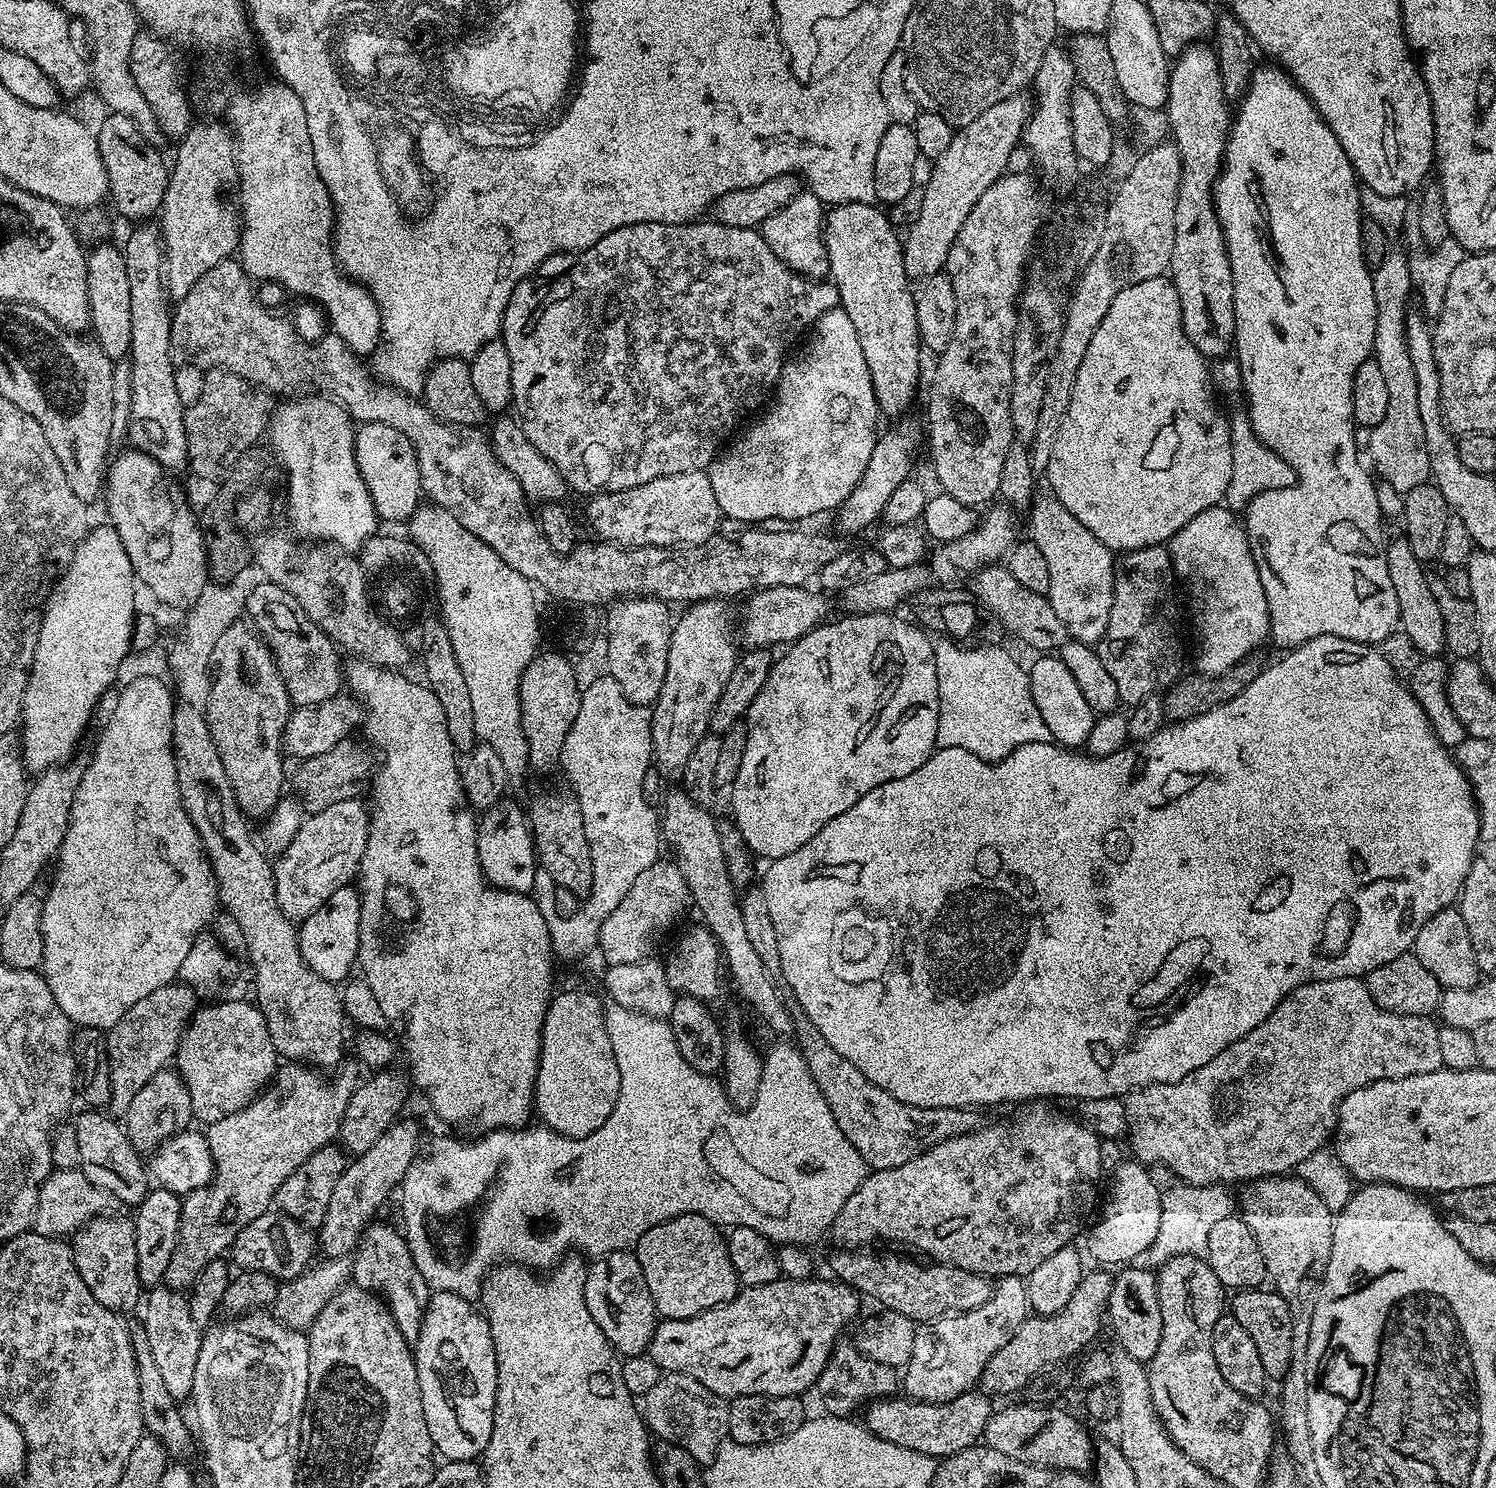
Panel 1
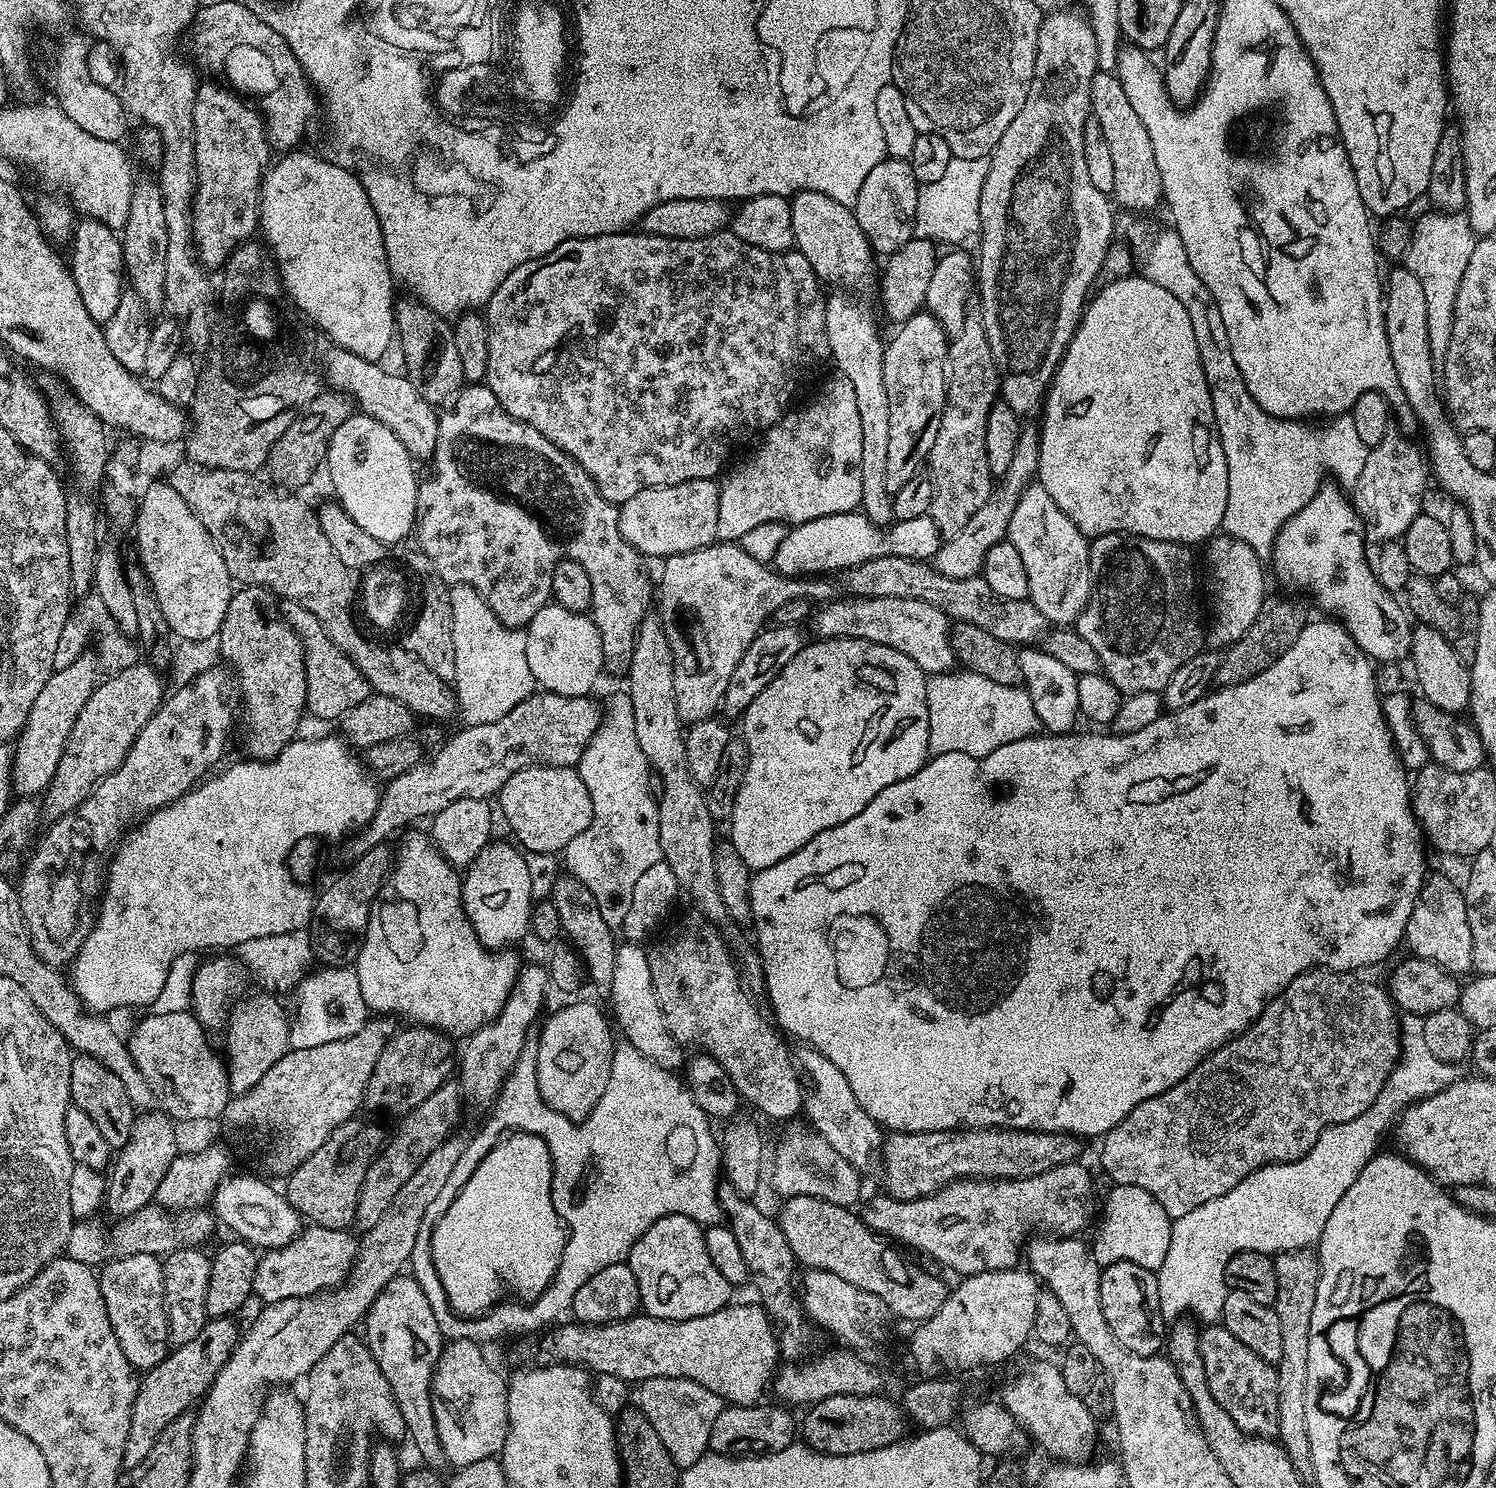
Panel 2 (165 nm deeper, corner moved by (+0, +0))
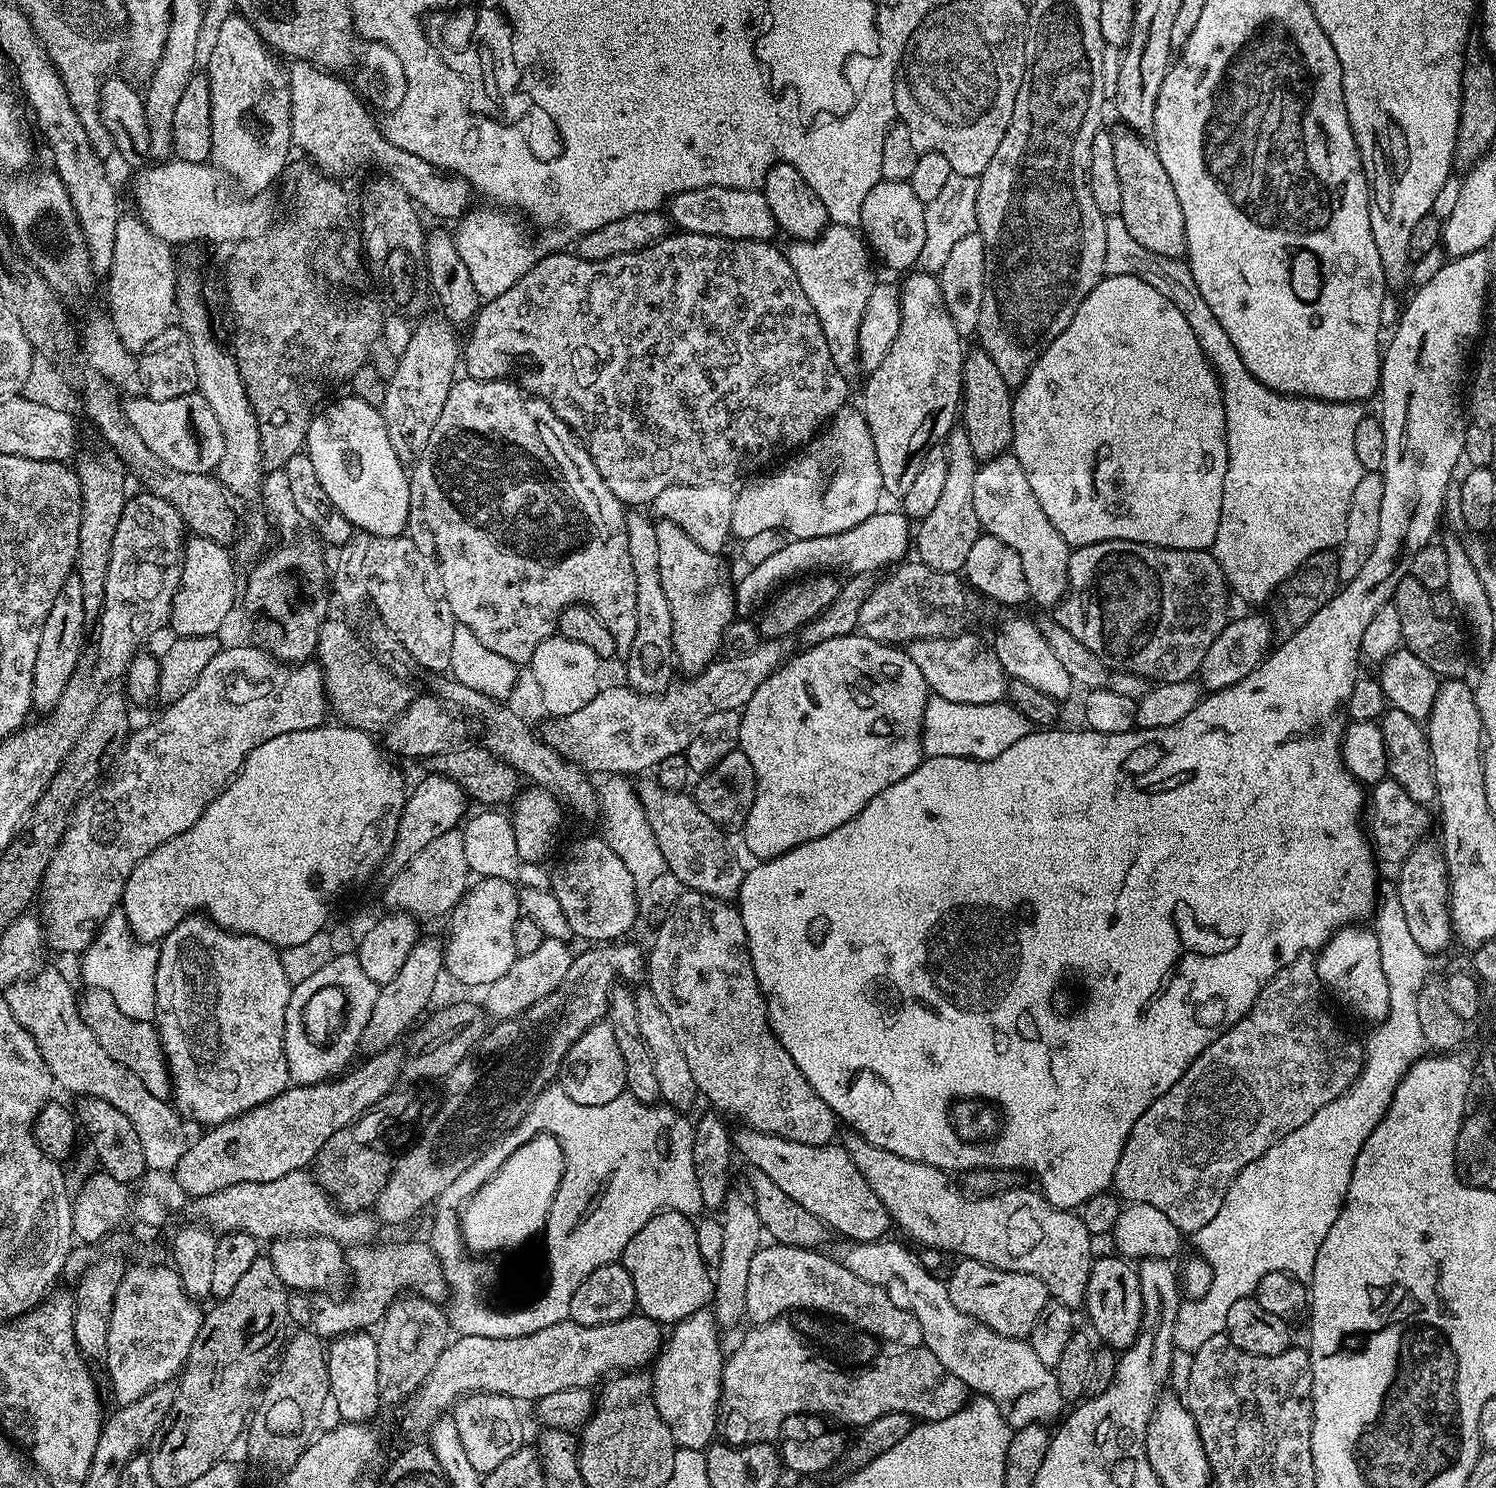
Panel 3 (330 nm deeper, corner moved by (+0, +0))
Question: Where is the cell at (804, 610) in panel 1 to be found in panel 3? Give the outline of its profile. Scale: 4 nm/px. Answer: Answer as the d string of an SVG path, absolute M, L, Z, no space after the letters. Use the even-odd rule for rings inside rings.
M969 630L954 637L932 637L915 640L906 651L914 666L922 670L929 689L935 695L959 704L998 704L1005 699L1009 677L991 643Z

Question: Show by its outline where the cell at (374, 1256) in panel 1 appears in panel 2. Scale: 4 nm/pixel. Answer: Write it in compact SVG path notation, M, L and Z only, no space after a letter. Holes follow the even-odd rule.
M401 1274L386 1282L364 1317L363 1328L368 1348L378 1362L386 1382L390 1382L398 1410L402 1410L407 1439L416 1443L416 1452L424 1459L421 1461L427 1467L443 1469L446 1459L432 1405L432 1375L440 1353L444 1351L446 1337L440 1333L438 1318L434 1318L434 1310L430 1310L430 1301L426 1299L426 1293L416 1277Z

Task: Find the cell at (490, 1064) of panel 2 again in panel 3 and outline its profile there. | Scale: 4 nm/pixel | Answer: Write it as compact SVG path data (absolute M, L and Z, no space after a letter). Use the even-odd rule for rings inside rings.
M544 939L542 946L538 946L538 950L532 951L525 956L517 956L515 962L510 966L510 970L506 970L506 974L502 974L502 978L498 978L498 982L487 985L483 989L482 1007L489 1017L495 1018L497 1021L509 1020L512 1017L518 1017L534 1007L542 998L549 996L553 990L562 982L562 978L566 978L566 970L570 970L572 965L573 949L570 950L569 945L563 940Z

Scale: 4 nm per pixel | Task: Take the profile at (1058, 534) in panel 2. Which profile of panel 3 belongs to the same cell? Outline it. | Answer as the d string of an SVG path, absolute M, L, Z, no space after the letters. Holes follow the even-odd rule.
M1011 454L996 456L992 460L985 460L976 469L974 478L974 514L978 514L981 529L994 538L1002 538L1018 558L1022 558L1022 571L1026 573L1026 586L1030 586L1030 597L1040 604L1055 606L1060 603L1064 593L1068 590L1068 553L1070 545L1058 530L1054 530L1054 522L1046 518L1042 506L1038 506L1038 498L1034 498L1034 490L1030 490L1030 482L1026 482L1026 474L1018 462L1018 458Z

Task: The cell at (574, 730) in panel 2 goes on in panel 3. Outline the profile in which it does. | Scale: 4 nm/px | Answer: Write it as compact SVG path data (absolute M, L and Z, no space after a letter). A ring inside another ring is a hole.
M791 635L776 639L765 639L757 643L754 654L746 654L742 658L720 658L708 665L702 672L691 678L680 678L668 685L664 692L655 696L645 696L627 686L621 688L601 687L582 710L574 714L566 714L549 719L542 731L542 739L550 745L559 756L579 766L585 773L604 772L603 774L632 774L628 772L644 772L655 769L662 758L679 756L687 749L692 736L710 718L710 714L722 714L722 710L740 710L750 702L754 690L766 682L766 678L775 672L785 660L793 655L793 637Z

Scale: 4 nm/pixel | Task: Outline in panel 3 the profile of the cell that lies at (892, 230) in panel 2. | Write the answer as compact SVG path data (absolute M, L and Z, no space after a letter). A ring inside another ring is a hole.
M881 179L874 190L866 194L866 202L862 202L859 231L879 263L881 260L886 267L900 273L917 267L922 246L926 243L924 208L925 203L914 194L907 180Z

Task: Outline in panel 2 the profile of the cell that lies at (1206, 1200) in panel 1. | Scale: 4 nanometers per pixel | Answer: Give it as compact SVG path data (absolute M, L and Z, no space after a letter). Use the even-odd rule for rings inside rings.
M1411 1014L1405 1015L1400 1020L1400 1031L1402 1033L1402 1047L1400 1058L1396 1062L1396 1069L1386 1078L1386 1086L1382 1086L1382 1094L1374 1098L1370 1110L1358 1114L1358 1118L1350 1118L1350 1122L1342 1122L1322 1130L1318 1142L1302 1158L1291 1160L1285 1164L1267 1164L1254 1174L1242 1178L1234 1190L1226 1190L1218 1198L1210 1198L1210 1202L1202 1202L1202 1206L1190 1210L1190 1214L1182 1214L1172 1222L1172 1233L1170 1234L1170 1250L1166 1250L1166 1258L1162 1266L1156 1272L1158 1282L1158 1298L1162 1318L1166 1322L1176 1322L1185 1315L1191 1314L1197 1321L1205 1325L1217 1323L1222 1314L1222 1302L1226 1302L1226 1294L1229 1287L1224 1281L1224 1271L1239 1252L1266 1252L1279 1254L1282 1252L1299 1252L1308 1250L1319 1241L1322 1230L1326 1226L1330 1214L1334 1214L1334 1206L1342 1202L1342 1194L1354 1186L1354 1178L1362 1174L1362 1166L1370 1162L1377 1155L1380 1139L1384 1131L1391 1129L1397 1123L1398 1117L1405 1108L1424 1100L1435 1092L1445 1092L1448 1087L1461 1079L1461 1069L1455 1064L1442 1062L1442 1058L1434 1058L1434 1053L1426 1047L1426 1038L1422 1038L1423 1019Z

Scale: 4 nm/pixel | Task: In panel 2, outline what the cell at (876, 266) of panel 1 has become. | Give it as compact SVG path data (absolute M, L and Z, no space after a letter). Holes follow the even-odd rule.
M797 192L790 203L795 251L802 253L806 262L810 262L817 278L825 285L844 286L856 286L871 278L874 253L868 245L868 236L862 226L858 226L855 211L849 205L834 202L834 198L826 198L826 194L817 192Z

